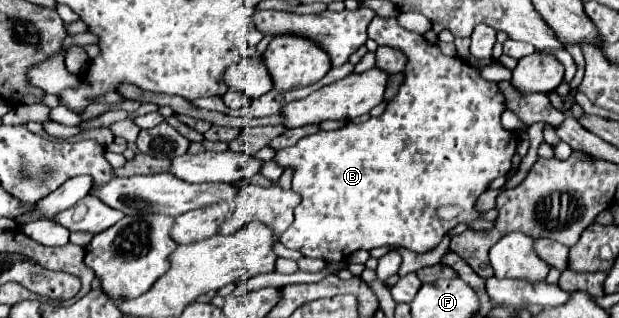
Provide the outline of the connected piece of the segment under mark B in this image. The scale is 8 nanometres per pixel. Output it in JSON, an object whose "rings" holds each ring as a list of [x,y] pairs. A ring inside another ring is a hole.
{"rings":[[[374,16],[374,20],[368,26],[368,38],[376,40],[378,44],[386,44],[386,46],[398,48],[398,50],[402,50],[408,56],[406,78],[404,78],[398,94],[394,96],[394,100],[388,102],[386,112],[382,116],[370,118],[370,120],[366,120],[362,124],[348,122],[348,124],[344,124],[338,130],[318,130],[316,134],[310,134],[310,136],[300,138],[298,144],[294,144],[290,148],[278,150],[276,152],[276,158],[274,158],[284,170],[290,168],[294,172],[294,176],[292,176],[292,190],[302,196],[302,202],[294,210],[296,220],[280,236],[280,240],[282,240],[282,244],[286,248],[298,250],[298,252],[302,252],[308,258],[320,258],[324,262],[346,260],[356,250],[372,250],[376,246],[404,246],[404,248],[414,250],[414,252],[428,252],[428,250],[436,248],[440,244],[442,236],[448,230],[452,230],[456,224],[460,224],[460,222],[468,222],[470,228],[476,228],[476,230],[488,230],[488,228],[492,228],[492,222],[484,222],[484,220],[478,218],[478,212],[474,210],[474,202],[488,188],[488,184],[494,178],[508,174],[508,170],[512,166],[512,156],[514,156],[516,144],[518,144],[518,140],[514,142],[512,132],[504,130],[502,124],[500,124],[500,114],[506,110],[506,106],[504,106],[502,94],[498,92],[498,86],[494,82],[484,80],[468,62],[464,62],[464,60],[460,60],[456,56],[444,56],[436,44],[430,44],[420,34],[410,32],[410,30],[404,30],[402,26],[398,26],[396,18],[380,18],[380,16]]]}

